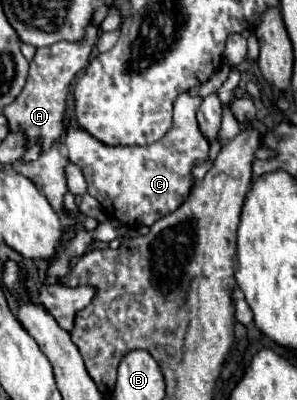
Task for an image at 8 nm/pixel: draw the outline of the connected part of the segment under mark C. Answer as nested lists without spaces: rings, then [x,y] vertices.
[[[180,94],[174,102],[172,128],[150,146],[106,146],[80,128],[74,116],[68,118],[64,136],[68,158],[82,170],[88,194],[102,204],[108,218],[118,220],[128,228],[152,226],[188,198],[194,188],[192,168],[208,158],[208,140],[202,136],[196,122],[200,102],[200,98]]]

